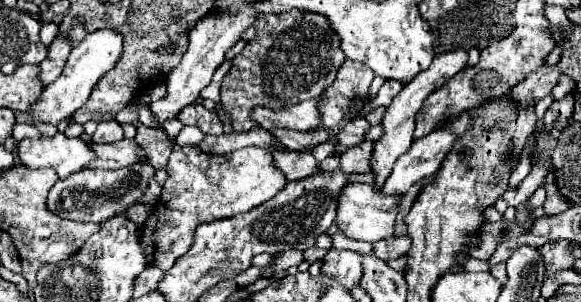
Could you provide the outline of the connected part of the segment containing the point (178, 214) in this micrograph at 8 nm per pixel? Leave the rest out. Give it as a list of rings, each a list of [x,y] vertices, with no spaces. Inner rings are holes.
[[[176,144],[166,170],[170,176],[164,184],[162,196],[156,202],[150,220],[142,226],[146,260],[162,270],[170,270],[178,256],[186,254],[198,224],[248,212],[274,198],[288,184],[284,172],[276,168],[272,154],[262,148],[242,148],[216,156],[202,152],[198,146]]]

